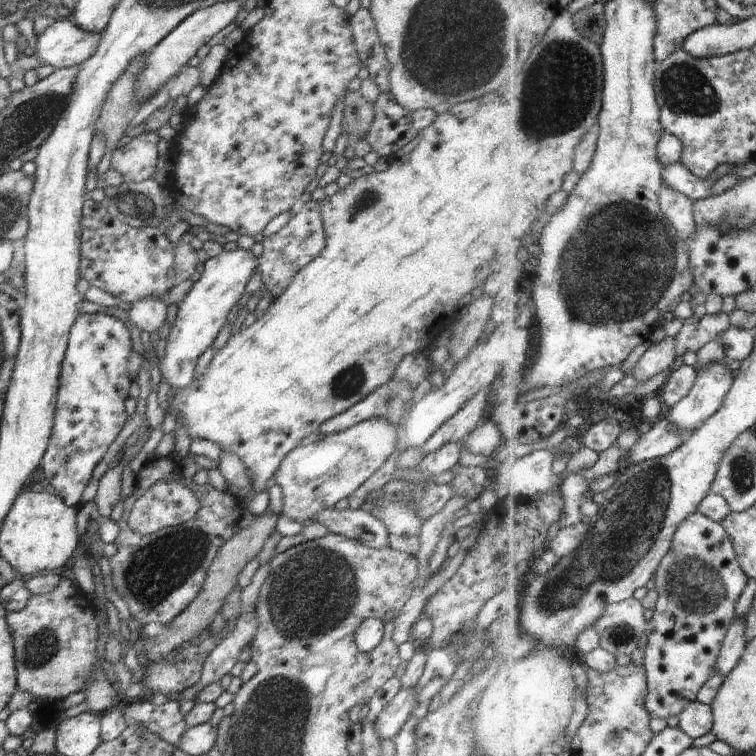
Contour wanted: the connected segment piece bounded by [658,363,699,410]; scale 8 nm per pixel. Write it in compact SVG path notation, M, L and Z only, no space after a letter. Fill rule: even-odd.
M678 364L670 373L665 385L658 392L665 410L675 407L693 391L699 370L694 365Z

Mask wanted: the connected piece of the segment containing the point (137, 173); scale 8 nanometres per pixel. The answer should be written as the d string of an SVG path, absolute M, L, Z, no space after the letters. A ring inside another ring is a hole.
M144 131L134 137L130 141L130 145L114 150L110 159L110 167L122 175L123 183L141 183L142 181L152 179L154 172L156 172L156 160L159 157L156 144L158 144L160 139L156 131Z

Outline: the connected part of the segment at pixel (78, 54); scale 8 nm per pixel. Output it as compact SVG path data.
M55 18L55 22L38 36L35 56L44 64L50 64L56 69L79 65L88 60L99 47L102 33L82 30L70 19Z

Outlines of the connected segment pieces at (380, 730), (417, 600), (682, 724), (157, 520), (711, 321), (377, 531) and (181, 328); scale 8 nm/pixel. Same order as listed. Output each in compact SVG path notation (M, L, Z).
M400 689L382 709L375 720L375 733L379 739L392 739L400 730L417 705L412 689Z
M422 592L414 593L408 602L402 607L392 633L392 640L400 646L404 642L413 641L411 630L414 623L422 617L423 608L432 594L424 594Z
M700 700L694 701L684 712L679 715L679 727L686 731L693 739L704 734L713 733L715 727L715 714L712 706Z
M163 480L151 486L136 500L129 512L127 524L136 534L149 535L160 529L188 522L197 515L199 508L198 497L187 486L177 480Z
M722 311L713 315L706 314L702 318L693 315L684 320L683 327L677 336L677 349L680 358L688 352L698 354L706 345L718 337L722 337L733 326L731 314Z
M336 507L325 508L309 521L319 522L326 526L330 533L361 542L373 549L389 544L385 524L362 508L340 510Z
M240 247L234 251L222 251L204 262L202 272L194 278L192 289L178 307L176 321L165 342L165 357L160 360L162 376L166 378L172 392L191 385L198 358L213 344L220 328L227 324L226 316L242 298L244 287L258 265L258 257L250 249Z

